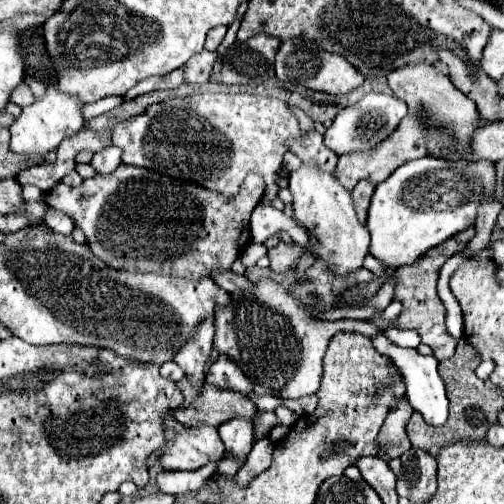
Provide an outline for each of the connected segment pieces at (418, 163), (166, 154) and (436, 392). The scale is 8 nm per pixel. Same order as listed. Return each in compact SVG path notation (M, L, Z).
M418 158L396 168L384 182L376 186L376 192L370 202L366 228L372 236L370 254L384 262L390 268L398 268L404 264L414 264L430 248L446 242L454 234L474 226L474 218L478 214L478 206L484 200L496 198L496 182L494 182L494 164L486 160L478 162L450 162L440 158Z
M196 94L154 104L144 114L116 124L112 142L124 150L124 164L160 170L172 178L192 180L216 192L220 192L220 188L236 188L236 182L242 182L250 170L256 170L266 180L266 192L252 216L252 240L262 244L266 238L286 232L296 244L308 246L308 232L296 224L294 218L286 218L266 204L266 200L278 194L274 178L288 150L286 140L296 138L298 132L300 126L290 104L278 98L254 94Z
M382 332L372 342L380 354L388 356L400 368L404 384L406 384L406 400L410 402L414 412L422 414L422 418L432 426L444 426L448 420L448 398L446 398L444 382L442 382L438 368L436 368L438 360L434 356L422 356L414 348L400 348L400 346L392 344Z

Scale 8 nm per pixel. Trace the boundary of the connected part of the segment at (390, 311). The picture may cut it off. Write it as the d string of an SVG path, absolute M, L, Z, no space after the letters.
M392 300L392 302L388 305L385 311L383 311L381 314L377 314L370 317L369 320L375 319L375 318L394 320L395 318L397 318L397 316L401 312L401 308L402 306L398 301Z

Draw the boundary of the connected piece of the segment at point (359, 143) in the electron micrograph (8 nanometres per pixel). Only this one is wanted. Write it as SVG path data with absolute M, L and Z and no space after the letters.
M376 92L366 94L356 104L340 110L332 126L324 132L324 144L338 156L354 150L368 150L378 142L382 142L386 136L390 136L392 130L398 126L398 122L406 116L406 112L408 112L406 102L402 102L394 94L376 94Z

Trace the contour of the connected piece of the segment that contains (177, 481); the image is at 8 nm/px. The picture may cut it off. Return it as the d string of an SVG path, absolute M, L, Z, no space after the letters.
M214 460L208 466L202 466L194 472L162 472L158 476L158 488L164 494L184 494L190 490L198 490L204 484L204 480L212 476L218 464L220 460Z

